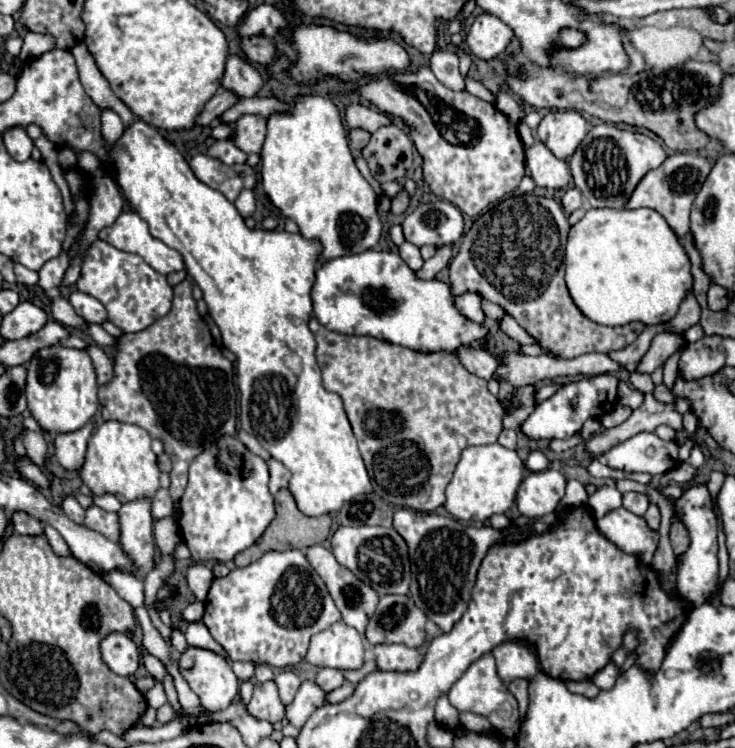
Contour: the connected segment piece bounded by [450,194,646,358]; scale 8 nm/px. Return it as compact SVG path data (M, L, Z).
M534 194L504 198L478 216L464 234L460 250L450 262L452 290L456 294L478 292L484 300L502 306L542 348L550 348L562 358L626 348L642 334L646 324L630 322L608 328L590 322L576 308L564 282L568 230L568 218L556 200Z

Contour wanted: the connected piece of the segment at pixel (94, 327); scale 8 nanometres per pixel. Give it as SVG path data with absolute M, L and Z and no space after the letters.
M90 324L88 326L88 334L92 336L92 340L100 346L100 348L114 348L118 344L118 340L114 340L102 326L98 324Z

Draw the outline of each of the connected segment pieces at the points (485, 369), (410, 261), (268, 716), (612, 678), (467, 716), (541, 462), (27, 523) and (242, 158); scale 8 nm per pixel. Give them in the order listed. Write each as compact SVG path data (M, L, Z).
M460 348L458 356L460 356L460 362L464 364L464 368L468 372L476 374L478 378L484 378L486 382L488 380L502 382L502 378L496 374L500 364L498 364L498 360L490 352L480 350L480 348L478 350L474 350L474 348Z
M404 242L400 248L400 256L404 256L404 262L416 272L416 270L420 270L422 268L422 264L424 264L424 260L422 260L422 256L420 256L420 250L414 246L414 244L408 244L408 242Z
M256 682L254 684L254 696L248 704L248 712L256 718L268 720L272 724L284 720L286 716L286 706L282 704L280 696L278 696L278 688L274 682Z
M610 662L606 668L602 668L594 678L592 682L598 686L598 688L612 688L616 684L616 678L618 678L618 668Z
M462 712L460 714L460 724L470 730L470 732L490 732L492 730L492 724L488 724L488 720L480 714L474 714L474 712Z
M532 450L526 458L526 468L532 470L532 472L540 472L540 470L546 470L548 468L548 458L540 452L540 450Z
M16 512L12 516L12 524L16 524L16 532L24 536L40 536L42 534L42 522L26 512Z
M226 138L226 140L216 140L216 142L208 148L208 154L210 154L212 158L222 160L224 164L246 162L246 158L248 158L248 156L230 140L230 138Z

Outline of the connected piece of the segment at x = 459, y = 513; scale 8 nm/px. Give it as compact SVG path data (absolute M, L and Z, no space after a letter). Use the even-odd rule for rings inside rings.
M502 444L470 446L462 452L462 458L454 470L454 478L446 488L444 508L466 522L484 522L492 514L504 514L516 500L518 486L524 478L524 462L516 450L504 448Z

